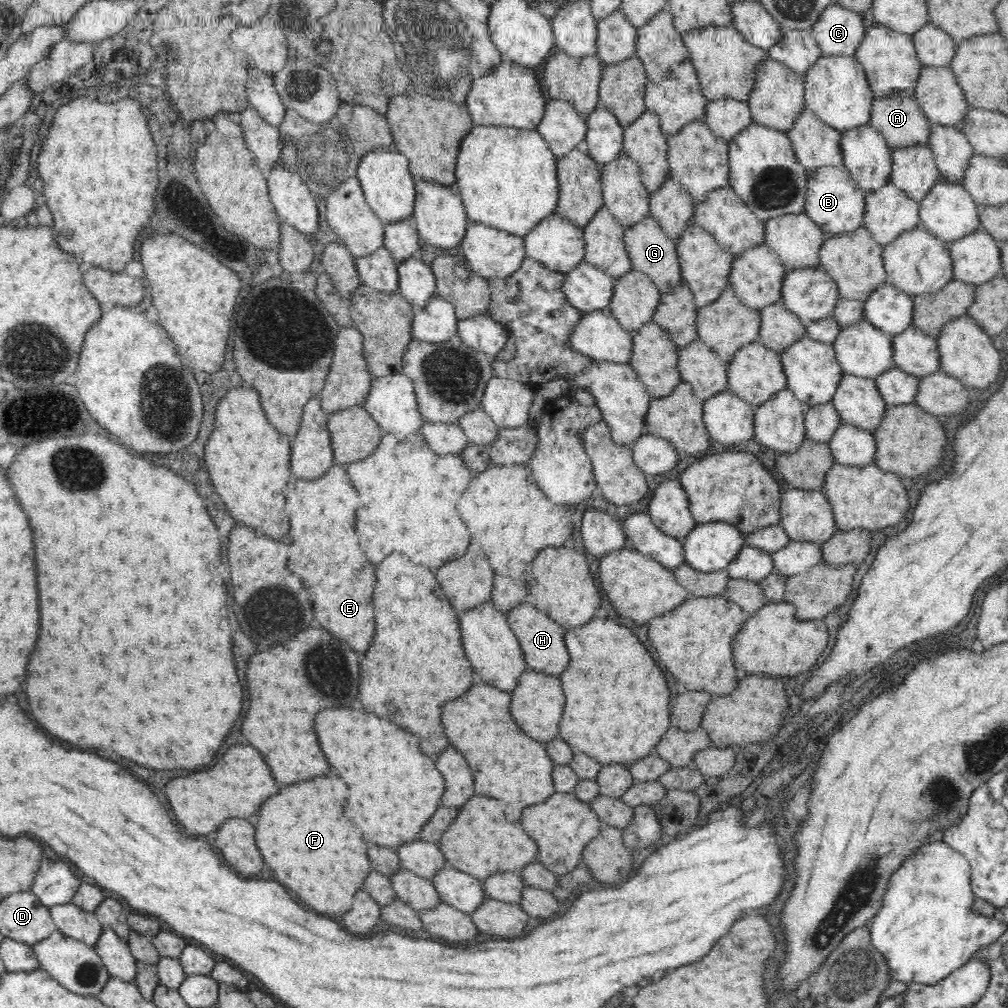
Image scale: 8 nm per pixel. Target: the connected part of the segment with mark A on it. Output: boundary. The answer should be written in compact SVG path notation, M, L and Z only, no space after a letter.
M894 91L886 96L874 97L870 108L870 125L884 138L889 147L926 145L931 124L911 92Z

